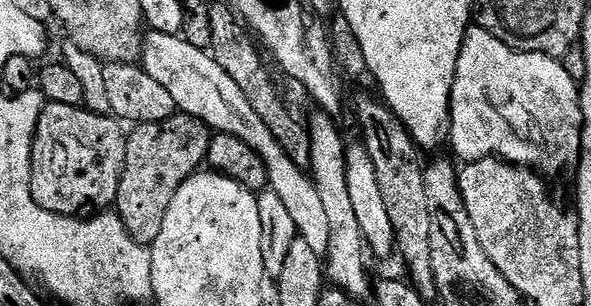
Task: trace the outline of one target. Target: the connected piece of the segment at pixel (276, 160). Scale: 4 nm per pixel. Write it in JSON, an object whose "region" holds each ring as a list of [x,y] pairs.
{"region":[[[175,35],[151,37],[144,42],[141,54],[143,72],[169,93],[180,114],[206,125],[216,134],[233,137],[246,145],[262,161],[270,192],[275,193],[285,211],[289,211],[297,236],[305,239],[305,243],[309,243],[313,251],[320,255],[326,254],[329,247],[329,223],[314,185],[308,174],[298,169],[285,155],[285,151],[281,151],[281,147],[273,139],[265,123],[257,119],[257,113],[253,111],[253,107],[249,107],[249,101],[245,99],[245,95],[241,95],[237,85],[216,65],[206,50],[195,48]]]}

